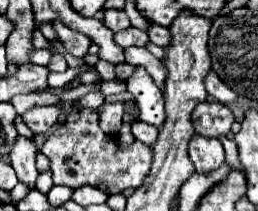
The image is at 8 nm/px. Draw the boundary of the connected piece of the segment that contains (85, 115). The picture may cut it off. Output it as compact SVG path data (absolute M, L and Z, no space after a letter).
M81 107L71 109L63 125L47 137L41 153L51 161L55 185L65 185L71 189L91 185L109 195L123 193L125 189L137 189L145 181L145 175L149 175L153 161L153 151L149 145L137 139L131 145L121 145L115 135L103 133L99 127L98 111Z

